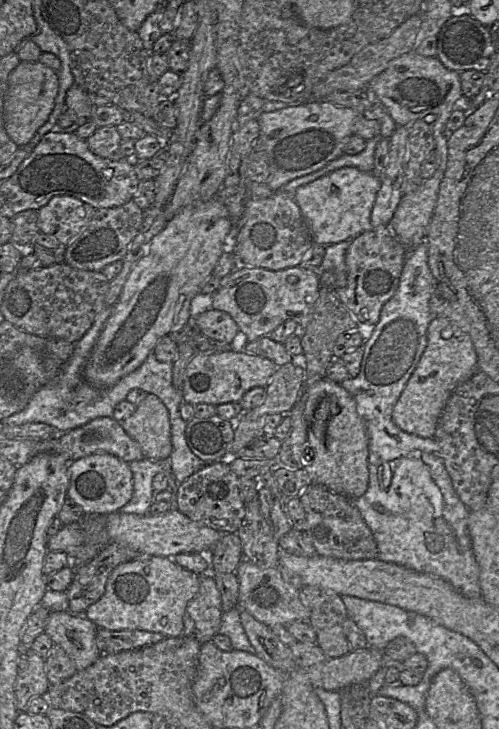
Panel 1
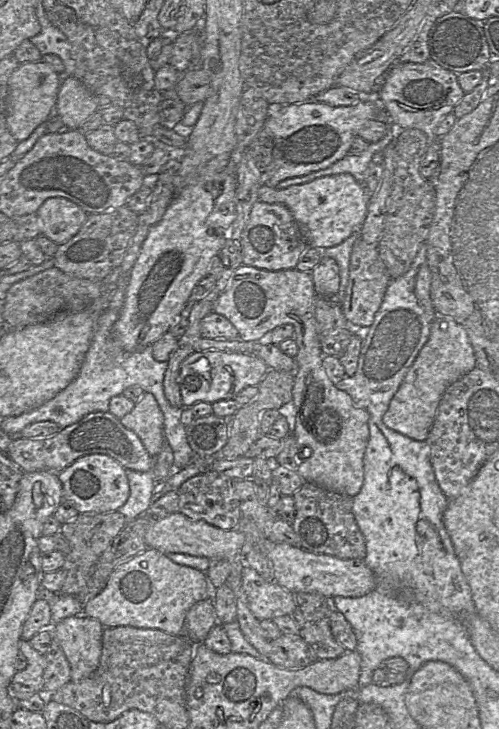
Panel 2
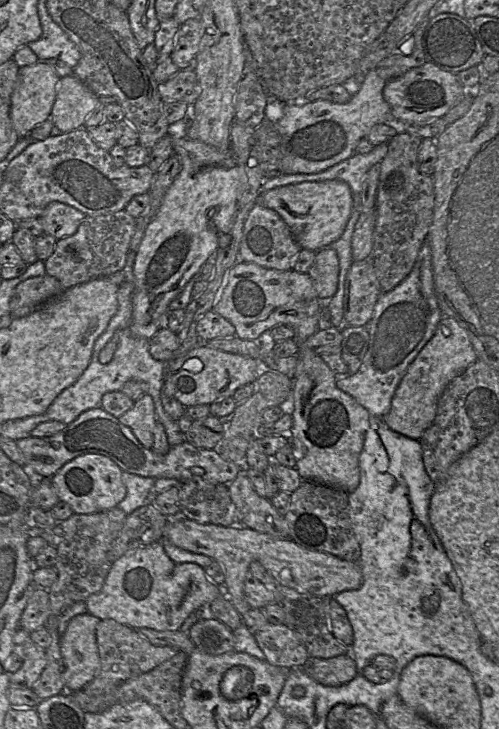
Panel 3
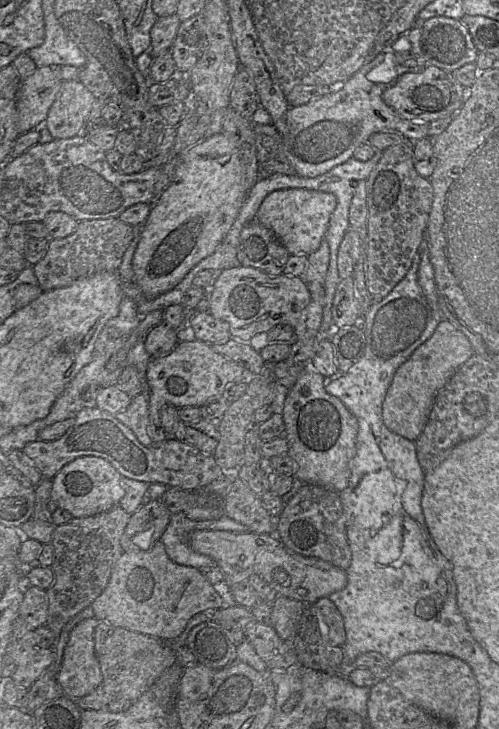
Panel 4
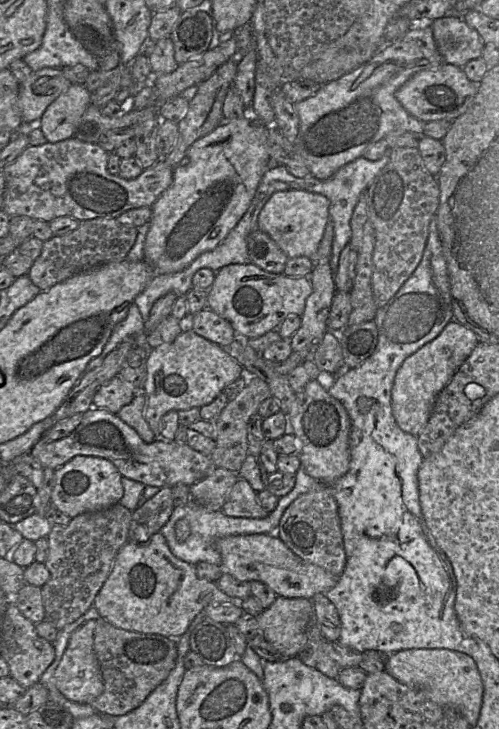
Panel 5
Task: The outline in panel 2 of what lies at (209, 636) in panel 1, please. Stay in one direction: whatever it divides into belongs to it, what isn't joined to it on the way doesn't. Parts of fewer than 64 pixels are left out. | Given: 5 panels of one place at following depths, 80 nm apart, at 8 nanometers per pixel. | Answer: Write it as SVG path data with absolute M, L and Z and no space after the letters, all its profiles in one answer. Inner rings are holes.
M212 598L195 603L187 612L185 635L192 644L202 644L211 629L219 622Z

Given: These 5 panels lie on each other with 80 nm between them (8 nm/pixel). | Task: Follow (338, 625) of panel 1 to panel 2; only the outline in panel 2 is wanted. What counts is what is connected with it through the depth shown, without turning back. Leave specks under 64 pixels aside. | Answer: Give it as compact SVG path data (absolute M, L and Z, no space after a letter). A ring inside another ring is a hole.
M302 592L295 594L295 603L292 617L297 623L299 636L310 646L317 659L343 655L346 649L334 639L330 629L330 617L337 610L333 597Z

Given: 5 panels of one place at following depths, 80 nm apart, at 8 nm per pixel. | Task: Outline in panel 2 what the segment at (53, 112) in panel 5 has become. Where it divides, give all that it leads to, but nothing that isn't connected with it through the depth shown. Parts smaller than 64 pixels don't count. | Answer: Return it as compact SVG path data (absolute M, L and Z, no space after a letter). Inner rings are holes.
M74 76L61 81L54 112L70 129L77 130L99 110L97 96Z

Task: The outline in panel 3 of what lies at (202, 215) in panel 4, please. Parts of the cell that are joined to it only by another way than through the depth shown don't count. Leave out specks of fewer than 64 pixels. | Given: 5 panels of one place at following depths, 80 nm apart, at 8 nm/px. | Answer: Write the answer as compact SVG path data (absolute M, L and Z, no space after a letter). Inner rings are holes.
M172 137L181 171L168 189L154 219L148 224L133 265L132 334L150 340L164 325L169 304L183 291L206 261L220 248L219 233L232 236L239 201L239 164L232 151L218 150L199 140Z

